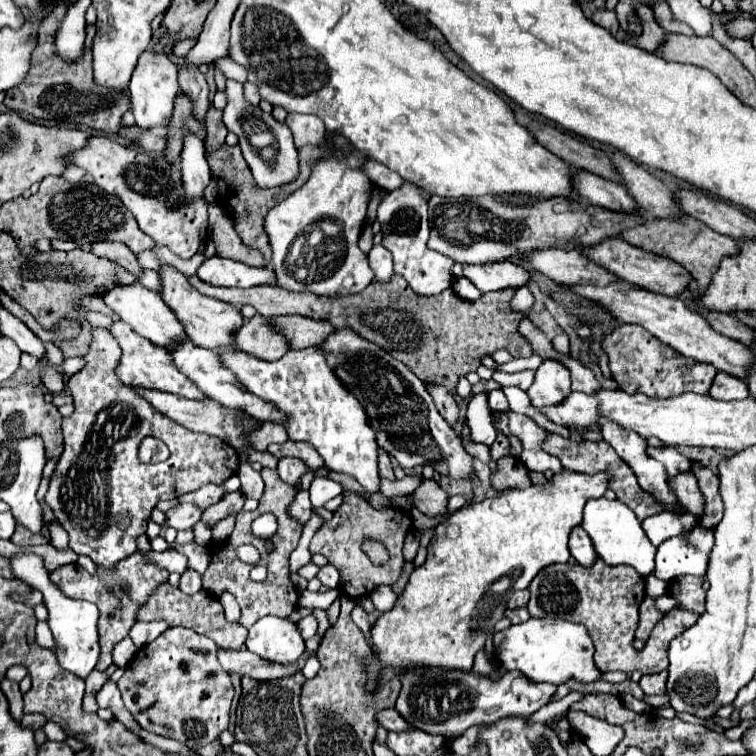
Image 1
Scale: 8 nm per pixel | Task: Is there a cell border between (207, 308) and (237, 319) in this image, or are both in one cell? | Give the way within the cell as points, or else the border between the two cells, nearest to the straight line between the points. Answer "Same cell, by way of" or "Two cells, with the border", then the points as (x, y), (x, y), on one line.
Same cell, by way of (221, 318)

